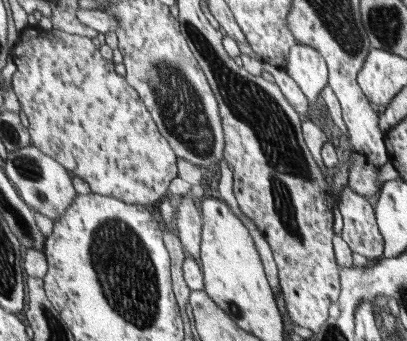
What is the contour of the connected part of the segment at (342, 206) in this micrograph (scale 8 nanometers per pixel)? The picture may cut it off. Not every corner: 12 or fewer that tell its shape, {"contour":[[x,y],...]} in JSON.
{"contour":[[346,186],[339,193],[341,240],[377,259],[370,202]]}

